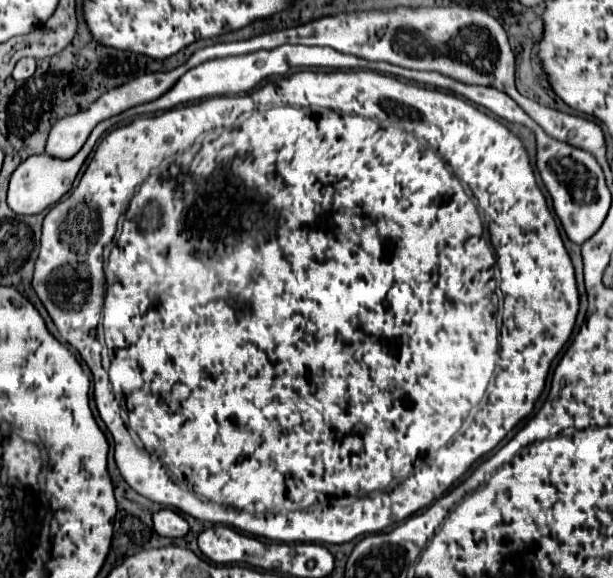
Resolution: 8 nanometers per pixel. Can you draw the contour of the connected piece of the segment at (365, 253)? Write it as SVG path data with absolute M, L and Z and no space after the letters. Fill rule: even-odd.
M306 69L254 89L252 93L210 97L154 117L134 119L130 125L118 127L102 139L82 179L68 195L70 197L58 201L44 217L32 287L52 317L60 337L80 353L92 371L94 401L100 419L114 437L114 459L124 481L154 503L176 507L200 521L232 525L256 537L286 543L346 543L364 533L384 531L428 507L442 497L476 459L490 453L532 413L544 389L550 363L568 341L576 323L578 291L574 267L562 245L546 199L536 185L522 141L462 97L426 89L416 83L404 83L376 71L330 73ZM396 129L408 135L400 137ZM412 133L420 133L424 141ZM376 161L388 161L388 165L384 165L384 185L376 185ZM473 197L484 206L492 245L484 239L484 222ZM122 215L126 215L122 235L110 251L104 269L102 255ZM496 264L502 273L502 311L498 311L498 297L488 285L494 277ZM103 306L104 340L98 336ZM106 347L110 353L108 371L102 367L102 353L107 351Z

